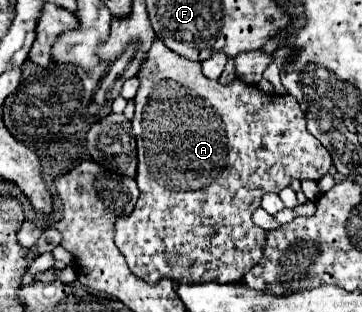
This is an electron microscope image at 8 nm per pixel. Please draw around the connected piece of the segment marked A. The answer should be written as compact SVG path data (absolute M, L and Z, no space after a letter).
M159 38L153 40L141 70L139 70L139 90L135 96L135 118L131 120L131 132L135 136L137 142L137 186L141 190L137 206L133 210L133 214L129 214L127 218L121 216L115 224L117 232L115 232L115 244L121 250L121 254L127 258L127 264L131 268L133 274L137 274L139 278L147 280L147 282L157 282L161 276L173 278L175 282L221 282L221 284L231 284L231 282L239 282L263 256L263 246L265 246L265 234L267 230L259 228L253 224L251 214L253 210L261 204L261 196L265 192L281 192L285 186L289 186L289 182L293 178L297 180L319 180L323 174L329 172L331 168L331 154L329 150L307 130L305 126L305 116L303 110L299 108L299 102L291 96L291 94L265 94L261 92L257 86L249 86L241 80L233 80L229 84L219 84L217 80L207 80L201 74L201 64L181 58L179 54L171 52Z

